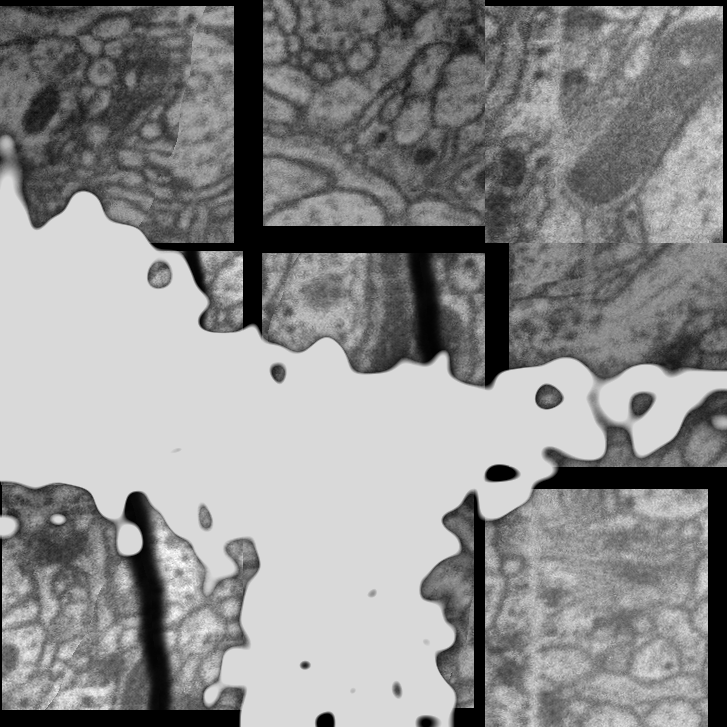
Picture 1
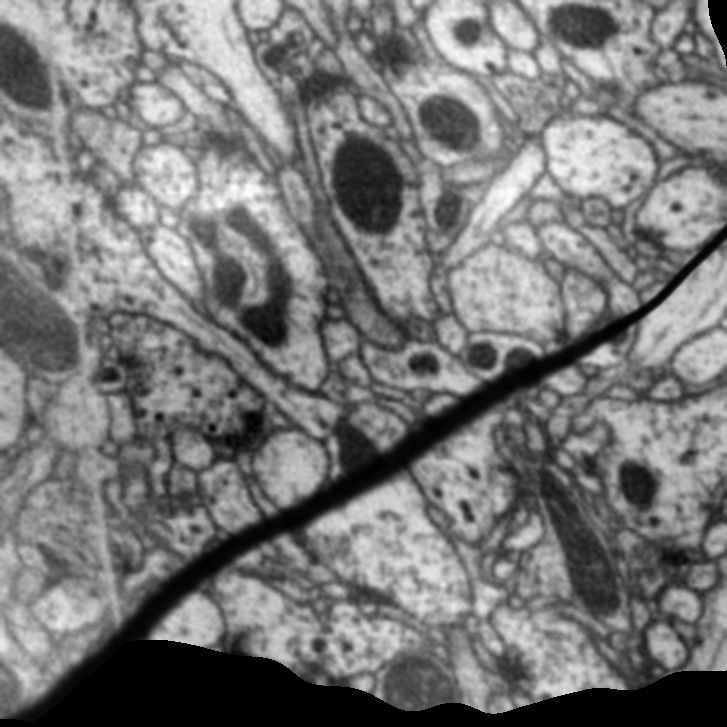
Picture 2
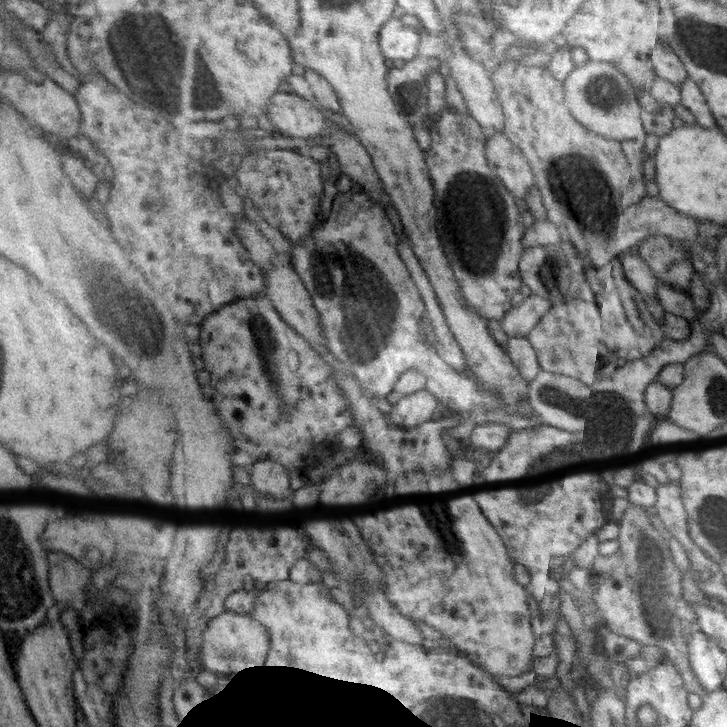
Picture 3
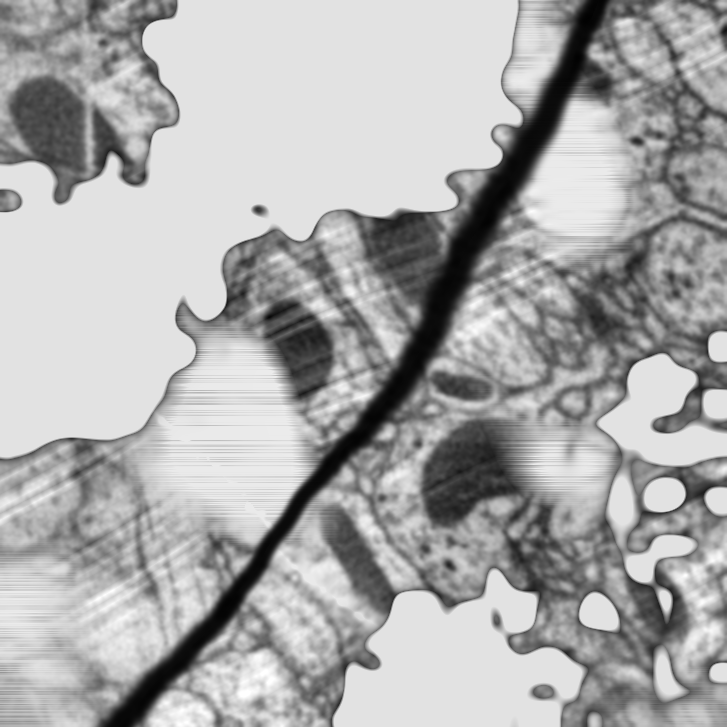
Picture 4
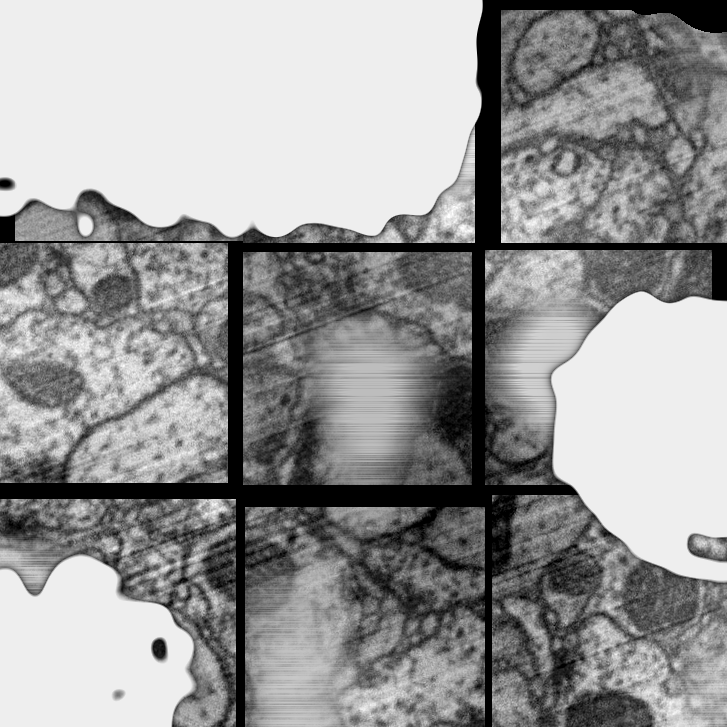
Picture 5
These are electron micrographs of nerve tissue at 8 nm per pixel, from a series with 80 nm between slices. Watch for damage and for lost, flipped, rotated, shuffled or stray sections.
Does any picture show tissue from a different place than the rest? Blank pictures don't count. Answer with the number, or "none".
5

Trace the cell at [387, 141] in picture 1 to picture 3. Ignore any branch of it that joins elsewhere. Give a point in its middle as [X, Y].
[658, 119]

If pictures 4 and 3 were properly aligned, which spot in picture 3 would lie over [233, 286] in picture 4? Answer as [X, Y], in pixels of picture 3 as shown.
[311, 239]

